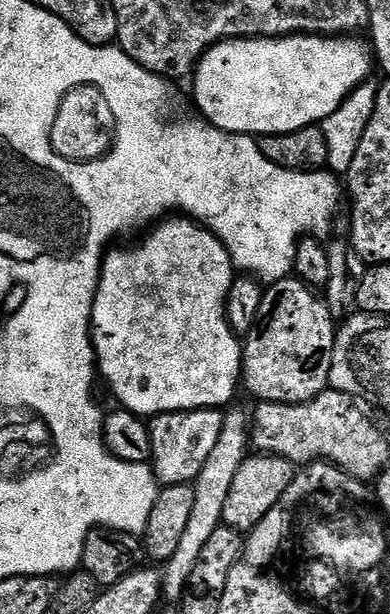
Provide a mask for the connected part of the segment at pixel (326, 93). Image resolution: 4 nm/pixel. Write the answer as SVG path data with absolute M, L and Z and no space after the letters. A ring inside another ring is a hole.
M290 34L287 38L228 38L224 42L217 42L210 49L205 50L204 55L196 63L194 73L191 75L192 94L196 97L196 106L201 110L199 113L211 125L217 126L227 134L250 134L259 136L261 134L285 134L294 132L298 128L306 128L323 123L348 99L363 82L369 81L373 77L374 54L367 41L359 42L356 36L321 36L318 34Z

